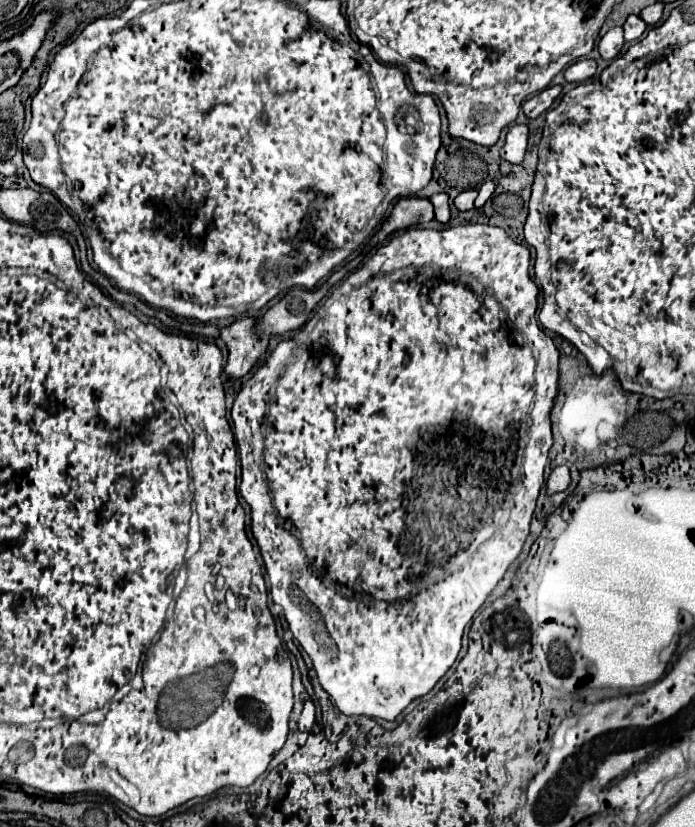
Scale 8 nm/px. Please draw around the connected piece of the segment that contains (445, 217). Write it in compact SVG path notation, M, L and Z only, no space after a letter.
M434 194L434 196L430 198L430 202L434 204L436 220L448 222L448 220L450 220L450 198L448 198L448 194Z

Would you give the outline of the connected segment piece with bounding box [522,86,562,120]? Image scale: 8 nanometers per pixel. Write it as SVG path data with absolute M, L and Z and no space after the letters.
M550 86L550 88L542 90L540 94L528 98L528 100L524 102L524 106L522 106L524 114L526 114L530 120L538 118L544 110L548 110L548 108L552 106L552 102L560 96L560 92L562 92L562 86Z

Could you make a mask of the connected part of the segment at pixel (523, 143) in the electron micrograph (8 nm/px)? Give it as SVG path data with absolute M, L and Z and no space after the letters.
M516 124L516 126L512 126L508 130L506 144L500 150L502 160L508 160L512 164L520 164L524 160L526 150L528 150L528 134L530 134L528 124Z

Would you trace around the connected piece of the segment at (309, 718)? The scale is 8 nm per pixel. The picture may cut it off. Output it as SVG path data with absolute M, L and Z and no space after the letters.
M306 700L300 720L298 720L298 728L300 728L300 732L310 732L312 726L314 726L314 702Z

